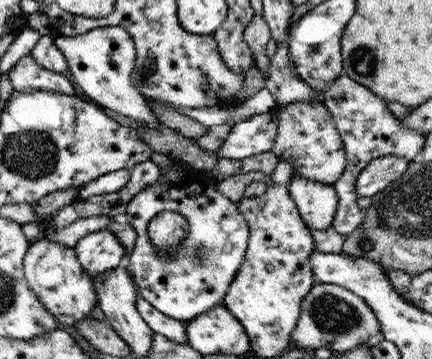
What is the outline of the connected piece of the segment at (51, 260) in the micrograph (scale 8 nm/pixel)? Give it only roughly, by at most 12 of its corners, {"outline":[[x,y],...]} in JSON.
{"outline":[[36,241],[24,270],[58,322],[99,302],[74,248]]}

